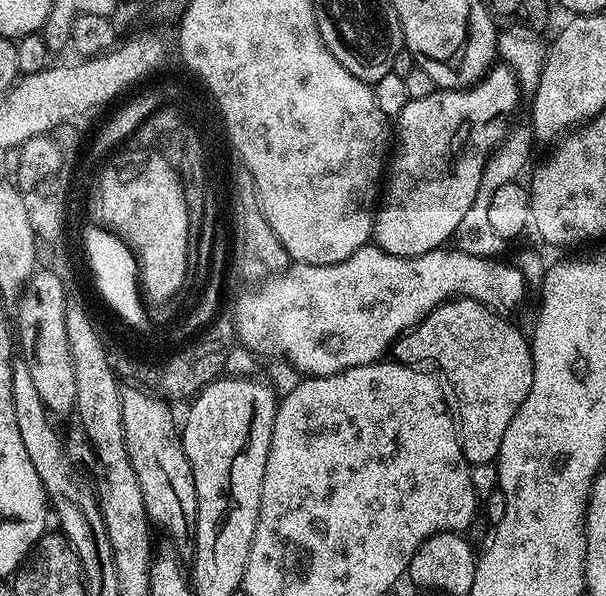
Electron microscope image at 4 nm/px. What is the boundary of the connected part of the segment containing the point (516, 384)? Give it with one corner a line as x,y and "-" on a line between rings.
459,297
456,299
450,299
450,300
444,301
441,305
438,305
437,308
433,309
430,313
428,313
428,315
425,316
425,318
422,319
419,324
413,326
413,328
408,330
408,332
406,332
404,335
398,337
397,340
394,341
391,346
392,356
396,358
396,360
400,361
402,365
416,366
418,363
425,363
421,361
434,361
434,363
437,364
438,367
441,368
443,372
445,372
446,378
444,377
444,380
447,382
447,385
448,385
447,380
449,380
450,386
448,385
448,388
451,390
451,393
452,393
451,388
453,388
453,393
455,396
457,396
457,405
455,401
455,413
456,413
456,416
459,418
459,432
461,434
461,446
463,447
463,455
467,458
467,460
469,460
470,466
488,465
490,463
496,462
497,452
499,451
499,443
503,443
503,434
505,434
505,432
507,431
507,426
511,423
511,419
515,419
515,415
519,411
519,407
523,407
523,399
527,399
527,391
531,391
531,379
533,378
533,350
531,348
530,338
526,336
526,334
524,337
524,335
521,334
520,331
517,330
516,327
513,326
511,322
504,321
504,319
501,317
504,317
504,316
502,316
500,312
488,309
488,307
486,307
483,303
479,303
478,301
473,301
470,297

